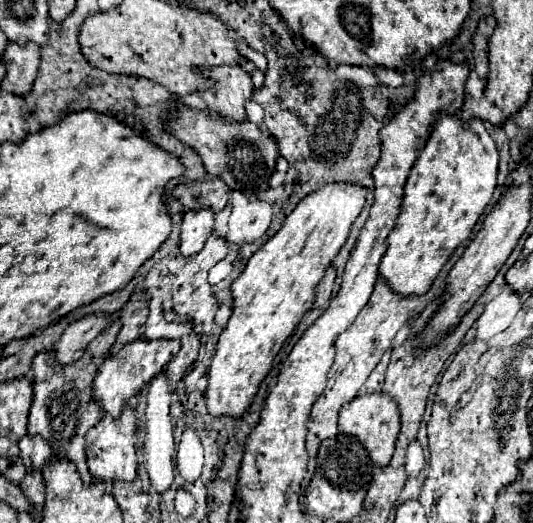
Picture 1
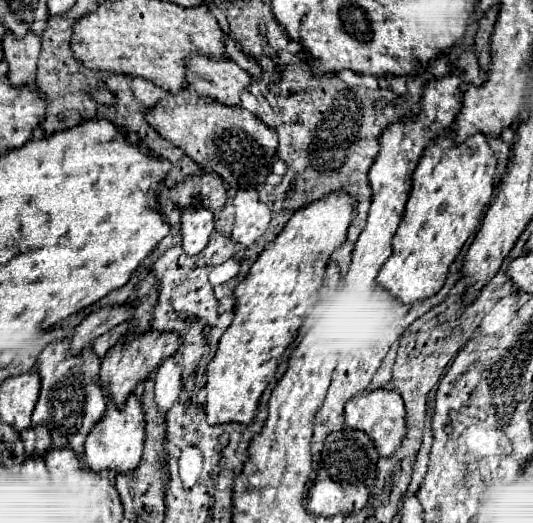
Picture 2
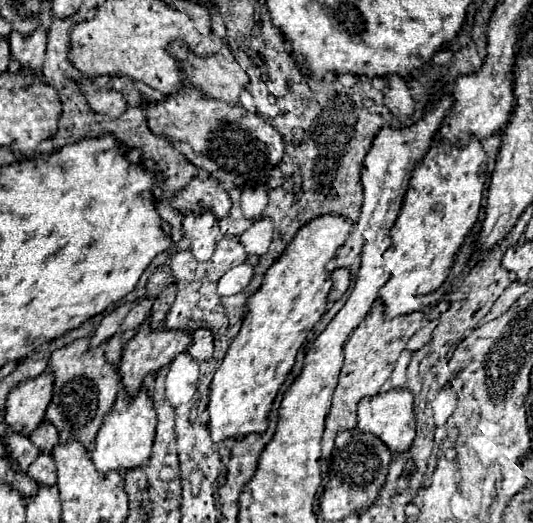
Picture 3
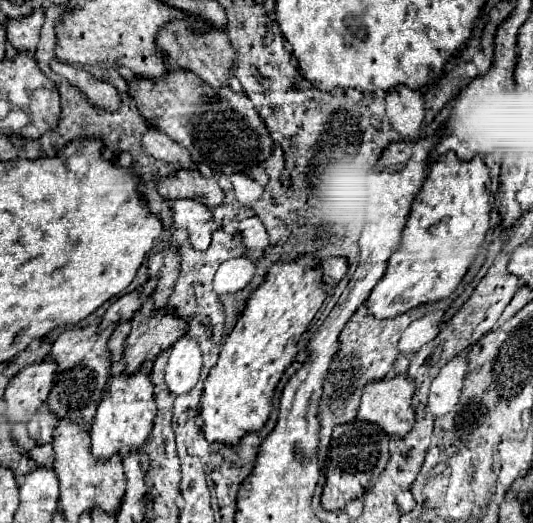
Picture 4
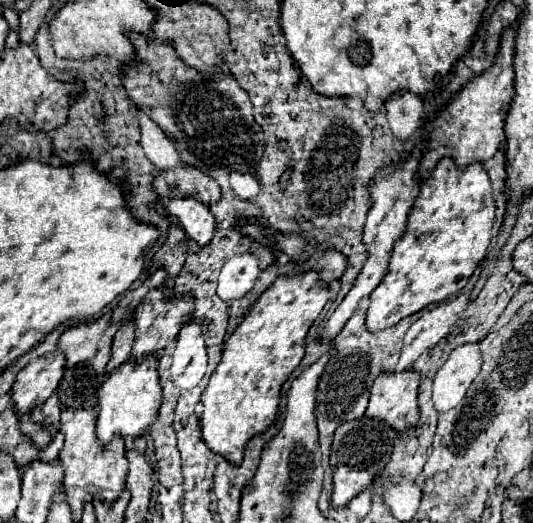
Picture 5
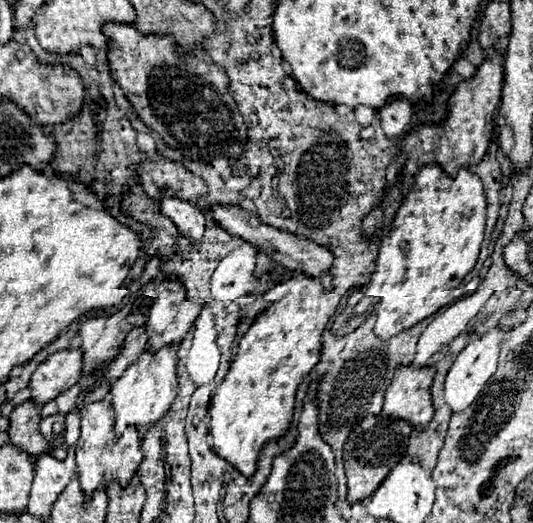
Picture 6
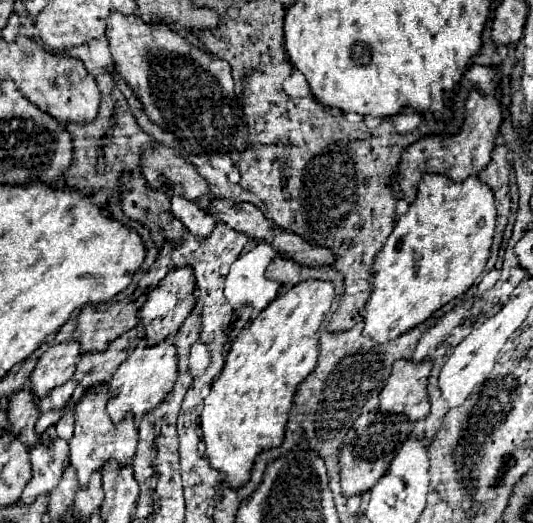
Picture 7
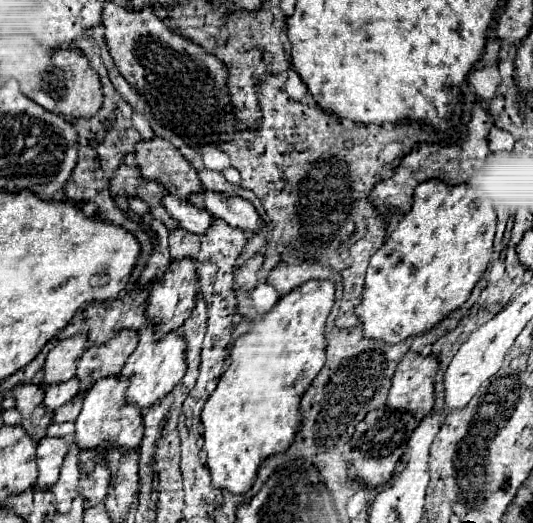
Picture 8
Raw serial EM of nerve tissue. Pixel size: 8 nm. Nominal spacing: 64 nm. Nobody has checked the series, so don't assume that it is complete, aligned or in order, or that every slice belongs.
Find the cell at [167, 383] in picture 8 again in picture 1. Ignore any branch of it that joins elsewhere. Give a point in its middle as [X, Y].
[111, 449]

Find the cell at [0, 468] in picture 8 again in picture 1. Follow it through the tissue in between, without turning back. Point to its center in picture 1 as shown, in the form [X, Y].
[0, 521]

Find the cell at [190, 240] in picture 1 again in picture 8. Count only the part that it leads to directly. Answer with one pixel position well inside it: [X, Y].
[190, 217]

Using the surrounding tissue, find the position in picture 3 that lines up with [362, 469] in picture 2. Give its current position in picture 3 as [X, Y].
[368, 476]

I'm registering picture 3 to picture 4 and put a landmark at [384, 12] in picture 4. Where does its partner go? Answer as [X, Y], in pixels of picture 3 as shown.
[378, 5]

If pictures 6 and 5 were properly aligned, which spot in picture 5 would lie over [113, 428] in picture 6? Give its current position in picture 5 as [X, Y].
[104, 427]

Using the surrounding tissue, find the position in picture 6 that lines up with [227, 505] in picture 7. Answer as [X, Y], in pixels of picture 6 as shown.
[236, 506]

